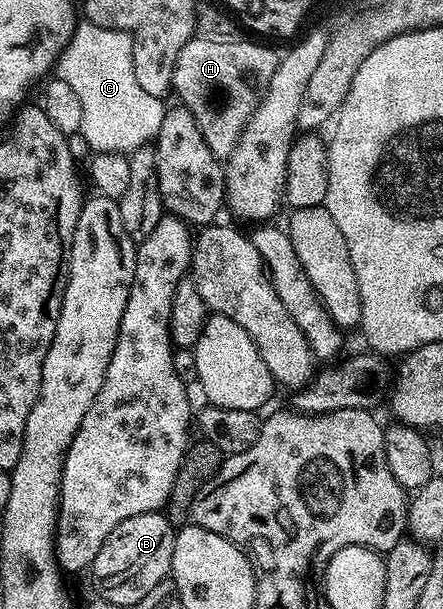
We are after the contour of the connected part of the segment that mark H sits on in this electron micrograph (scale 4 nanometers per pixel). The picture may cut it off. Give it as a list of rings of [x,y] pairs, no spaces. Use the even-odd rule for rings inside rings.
[[[195,37],[188,40],[184,49],[180,49],[180,57],[176,57],[173,94],[178,94],[177,102],[196,117],[196,125],[200,125],[200,133],[204,133],[208,149],[223,161],[230,158],[251,117],[261,105],[280,58],[279,52],[262,44],[265,42],[254,42],[258,43],[243,41],[224,45]]]

